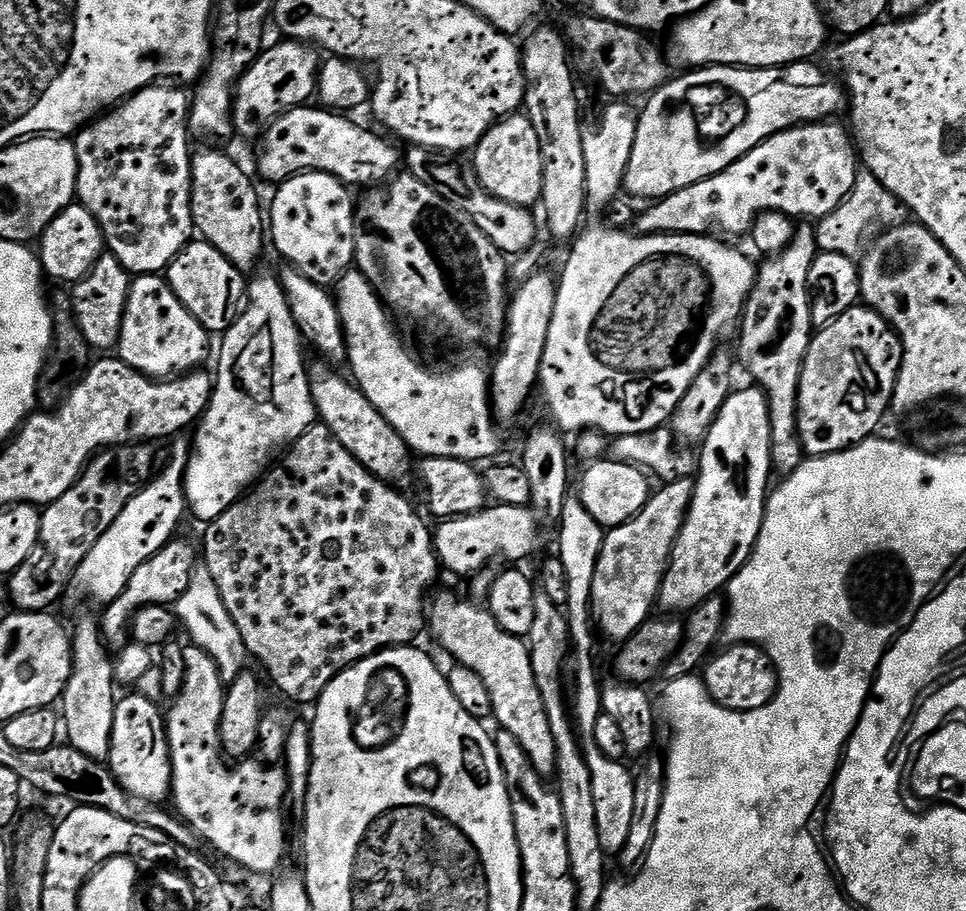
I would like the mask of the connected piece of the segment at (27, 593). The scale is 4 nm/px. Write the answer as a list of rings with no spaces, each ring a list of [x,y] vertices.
[[[135,442],[105,448],[103,452],[89,460],[84,473],[76,479],[74,486],[70,486],[70,490],[66,490],[66,494],[62,494],[62,498],[58,498],[43,509],[38,542],[34,550],[30,550],[30,558],[26,558],[26,562],[22,562],[22,566],[18,566],[18,570],[11,573],[6,580],[13,609],[21,612],[47,612],[53,607],[51,604],[59,602],[60,595],[71,585],[72,573],[86,558],[86,554],[90,554],[94,542],[98,542],[98,538],[102,538],[102,534],[110,530],[114,518],[122,514],[126,502],[137,496],[157,471],[156,452],[151,447],[153,445],[148,442]]]

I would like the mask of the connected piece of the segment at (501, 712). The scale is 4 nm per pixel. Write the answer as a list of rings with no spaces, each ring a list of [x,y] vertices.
[[[440,592],[430,600],[430,632],[436,635],[436,640],[453,656],[455,663],[461,668],[474,670],[482,682],[486,682],[486,690],[490,690],[492,699],[492,716],[500,723],[503,731],[514,734],[518,738],[518,746],[526,750],[534,770],[545,778],[551,777],[556,770],[556,747],[554,734],[550,734],[550,718],[546,718],[546,706],[542,702],[542,694],[538,690],[538,682],[534,678],[534,666],[529,645],[523,639],[498,626],[487,607],[471,604],[468,600],[459,600],[452,592]]]

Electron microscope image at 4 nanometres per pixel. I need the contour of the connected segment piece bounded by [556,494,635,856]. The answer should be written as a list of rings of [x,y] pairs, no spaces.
[[[570,494],[563,503],[562,514],[558,518],[558,549],[556,555],[564,566],[567,580],[568,598],[565,605],[568,618],[569,637],[572,643],[572,658],[576,660],[576,686],[572,716],[577,729],[580,745],[587,758],[593,783],[594,810],[597,813],[598,838],[606,854],[617,855],[624,848],[630,830],[630,821],[634,812],[633,773],[624,766],[624,762],[606,757],[598,748],[594,738],[594,728],[603,708],[601,706],[601,681],[598,682],[594,656],[596,654],[596,634],[591,619],[591,598],[594,580],[594,567],[606,532],[599,522],[582,506],[578,496]]]

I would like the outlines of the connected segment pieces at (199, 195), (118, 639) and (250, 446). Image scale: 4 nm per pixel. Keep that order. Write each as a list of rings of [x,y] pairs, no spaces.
[[[208,148],[205,152],[197,151],[192,157],[192,226],[199,239],[216,248],[243,274],[253,271],[251,268],[264,252],[264,244],[266,248],[266,212],[260,209],[260,196],[243,166],[224,152]]]
[[[180,539],[169,540],[166,546],[162,546],[162,550],[158,554],[154,554],[149,560],[142,562],[142,566],[138,566],[138,570],[134,570],[126,590],[122,590],[120,597],[103,609],[104,617],[101,615],[98,623],[100,632],[104,636],[104,642],[109,649],[121,650],[129,644],[132,617],[136,615],[138,609],[146,607],[147,604],[175,605],[179,601],[180,595],[186,590],[186,586],[190,586],[192,572],[198,563],[198,548],[197,545],[195,548],[190,541]]]
[[[275,275],[255,276],[247,281],[246,303],[242,311],[228,331],[223,333],[220,361],[214,371],[212,397],[204,415],[195,425],[194,454],[189,455],[184,475],[187,511],[191,515],[193,512],[203,522],[218,518],[218,514],[240,499],[264,475],[273,457],[318,420],[316,404],[312,401],[312,384],[308,380],[309,369],[306,364],[304,368],[304,352],[300,349],[300,328],[294,322],[294,314],[290,314],[286,294]]]

